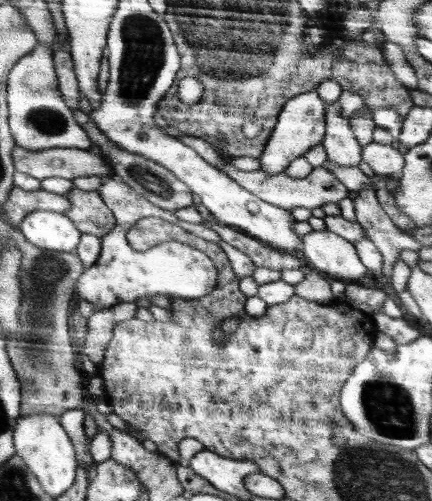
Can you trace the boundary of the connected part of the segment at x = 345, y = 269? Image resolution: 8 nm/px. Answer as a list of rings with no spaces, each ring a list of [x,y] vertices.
[[[325,229],[311,231],[303,236],[303,240],[301,252],[310,262],[311,269],[315,268],[328,278],[337,278],[344,280],[346,283],[359,283],[360,278],[369,278],[369,268],[361,262],[354,244],[348,242],[347,239]]]

